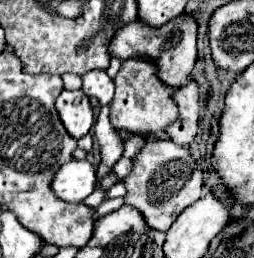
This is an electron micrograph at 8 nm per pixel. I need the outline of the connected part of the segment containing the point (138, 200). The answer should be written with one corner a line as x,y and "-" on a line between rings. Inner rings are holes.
159,140
159,142
147,142
145,144
145,148
139,152
139,156
133,160
135,162
135,168
133,168
133,172
125,178
125,188
127,188
127,194
125,194
125,204
131,204
131,206
135,206
137,210
141,210
141,214
145,216
145,220
147,220
147,224
151,226
151,228
157,228
157,230
161,230
161,232
167,232
169,228
171,228
171,224
177,220
177,216
187,208
187,206
191,206
193,202
197,202
199,198
201,198
201,192
203,192
203,172
197,168
197,162
193,160
193,156
191,156
191,152
187,150
187,148
183,148
183,146
177,146
175,142
171,142
171,140
-
159,142
163,142
161,144
161,148
163,148
163,180
159,180

